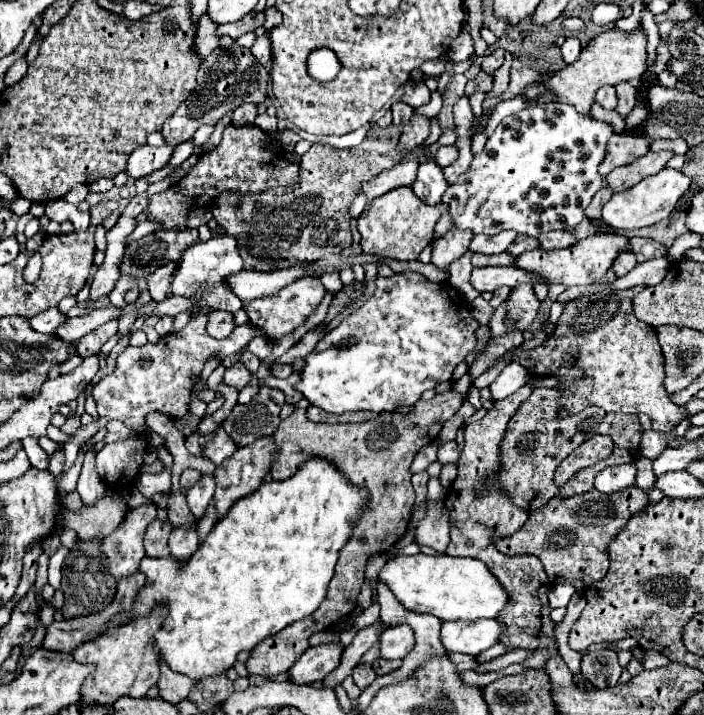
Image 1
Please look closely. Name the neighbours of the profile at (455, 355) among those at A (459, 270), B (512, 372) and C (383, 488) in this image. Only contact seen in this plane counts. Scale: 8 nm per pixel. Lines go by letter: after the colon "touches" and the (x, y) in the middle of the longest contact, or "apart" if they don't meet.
A: touches (459, 292)
B: apart
C: touches (386, 410)

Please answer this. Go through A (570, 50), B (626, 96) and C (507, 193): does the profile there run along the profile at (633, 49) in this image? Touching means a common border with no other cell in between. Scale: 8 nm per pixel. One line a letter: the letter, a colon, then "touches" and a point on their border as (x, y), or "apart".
A: touches (578, 56)
B: touches (625, 80)
C: touches (573, 106)

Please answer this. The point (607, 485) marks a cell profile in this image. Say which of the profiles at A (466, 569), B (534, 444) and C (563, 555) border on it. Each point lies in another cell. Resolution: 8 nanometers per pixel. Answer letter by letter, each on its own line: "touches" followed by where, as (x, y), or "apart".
A: apart
B: touches (625, 463)
C: touches (614, 492)

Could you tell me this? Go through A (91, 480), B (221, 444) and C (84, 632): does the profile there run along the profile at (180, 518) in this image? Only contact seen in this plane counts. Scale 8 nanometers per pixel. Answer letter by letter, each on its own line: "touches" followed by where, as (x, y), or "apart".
A: apart
B: apart
C: apart

